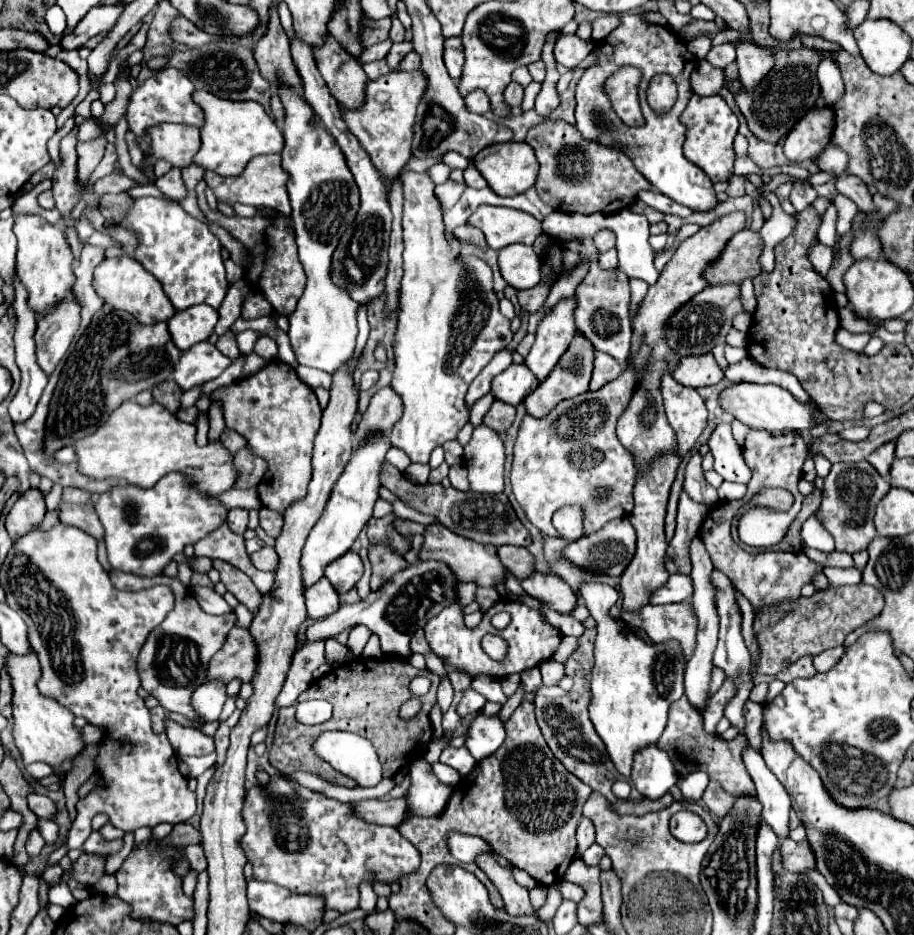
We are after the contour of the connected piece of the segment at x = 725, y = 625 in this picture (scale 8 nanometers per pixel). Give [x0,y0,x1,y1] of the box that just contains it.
[710,568,754,736]

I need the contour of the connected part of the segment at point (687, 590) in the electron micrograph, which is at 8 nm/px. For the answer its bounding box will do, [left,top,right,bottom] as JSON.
[650,574,692,604]

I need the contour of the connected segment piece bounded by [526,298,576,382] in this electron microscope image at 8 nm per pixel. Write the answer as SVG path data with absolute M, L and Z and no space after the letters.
M566 298L558 302L548 316L542 318L538 332L536 332L536 342L526 356L526 366L536 374L536 378L542 382L548 378L548 374L554 370L562 354L568 350L576 326L572 318L574 310L574 298Z

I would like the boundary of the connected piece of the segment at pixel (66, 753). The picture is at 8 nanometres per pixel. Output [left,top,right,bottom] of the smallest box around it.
[6,650,84,772]

